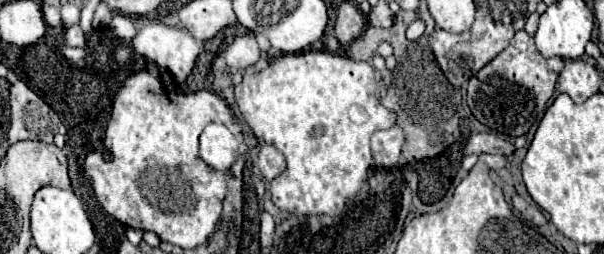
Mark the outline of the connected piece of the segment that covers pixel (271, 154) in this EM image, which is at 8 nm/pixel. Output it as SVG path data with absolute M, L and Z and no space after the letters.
M261 144L257 166L259 166L259 172L265 176L265 180L271 182L273 178L277 178L285 170L285 158L275 146Z

